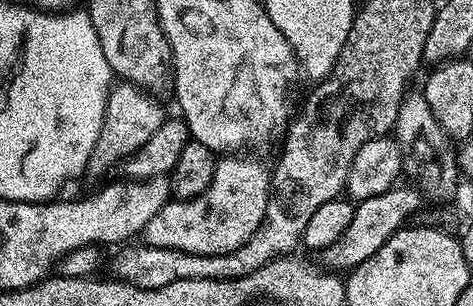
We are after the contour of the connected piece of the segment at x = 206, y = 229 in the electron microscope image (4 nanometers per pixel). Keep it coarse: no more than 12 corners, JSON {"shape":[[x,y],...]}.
{"shape":[[225,156],[210,187],[171,200],[143,242],[235,252],[267,212],[271,174]]}

